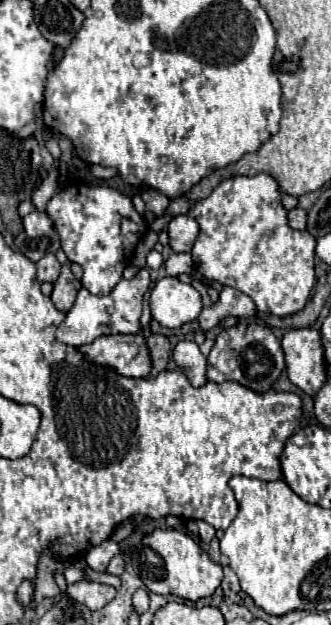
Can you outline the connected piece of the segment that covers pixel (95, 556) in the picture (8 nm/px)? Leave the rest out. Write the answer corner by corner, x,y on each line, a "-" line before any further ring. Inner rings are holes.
108,538
106,542
102,542
100,546
92,546
88,552
86,552
86,564
92,568
92,570
98,570
98,572
104,572
108,568
108,562
120,552
118,548
118,542
114,542
112,538

